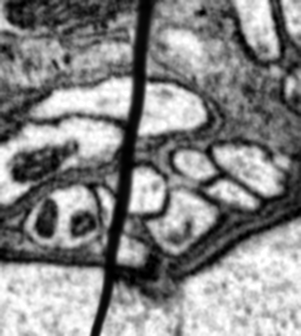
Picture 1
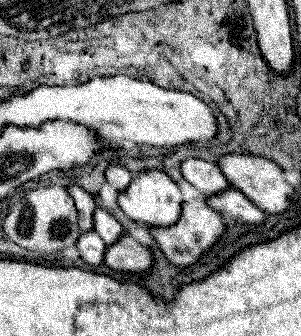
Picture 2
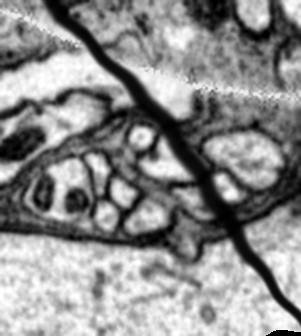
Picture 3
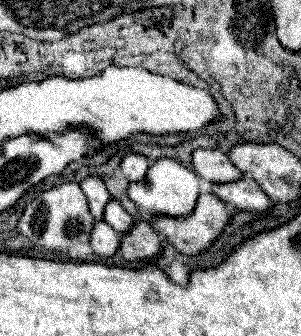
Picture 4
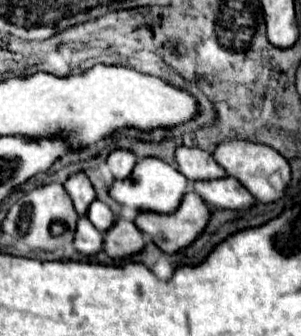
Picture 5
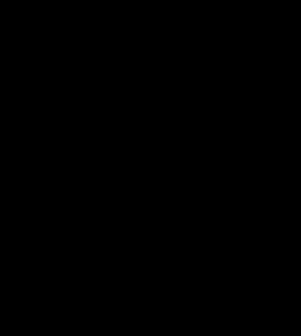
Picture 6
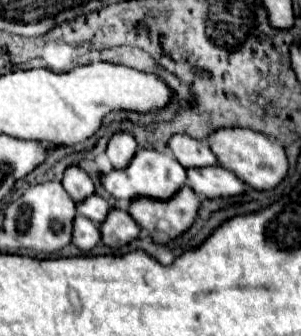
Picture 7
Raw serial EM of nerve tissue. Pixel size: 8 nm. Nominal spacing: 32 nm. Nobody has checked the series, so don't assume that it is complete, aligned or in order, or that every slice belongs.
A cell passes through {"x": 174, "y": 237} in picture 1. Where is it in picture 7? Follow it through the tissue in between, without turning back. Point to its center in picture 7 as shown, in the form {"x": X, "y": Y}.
{"x": 163, "y": 220}

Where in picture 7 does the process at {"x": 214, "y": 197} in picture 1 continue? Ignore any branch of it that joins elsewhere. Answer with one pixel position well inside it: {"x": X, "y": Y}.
{"x": 214, "y": 182}

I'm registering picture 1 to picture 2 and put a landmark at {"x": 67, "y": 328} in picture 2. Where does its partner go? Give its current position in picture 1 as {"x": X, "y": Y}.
{"x": 87, "y": 324}

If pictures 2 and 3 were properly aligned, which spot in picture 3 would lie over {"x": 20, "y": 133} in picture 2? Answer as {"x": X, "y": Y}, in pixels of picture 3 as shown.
{"x": 34, "y": 106}

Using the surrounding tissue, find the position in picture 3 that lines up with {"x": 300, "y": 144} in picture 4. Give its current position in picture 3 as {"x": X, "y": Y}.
{"x": 281, "y": 125}

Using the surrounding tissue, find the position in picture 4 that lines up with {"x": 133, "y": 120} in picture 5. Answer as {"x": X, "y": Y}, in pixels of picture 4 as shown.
{"x": 147, "y": 120}

